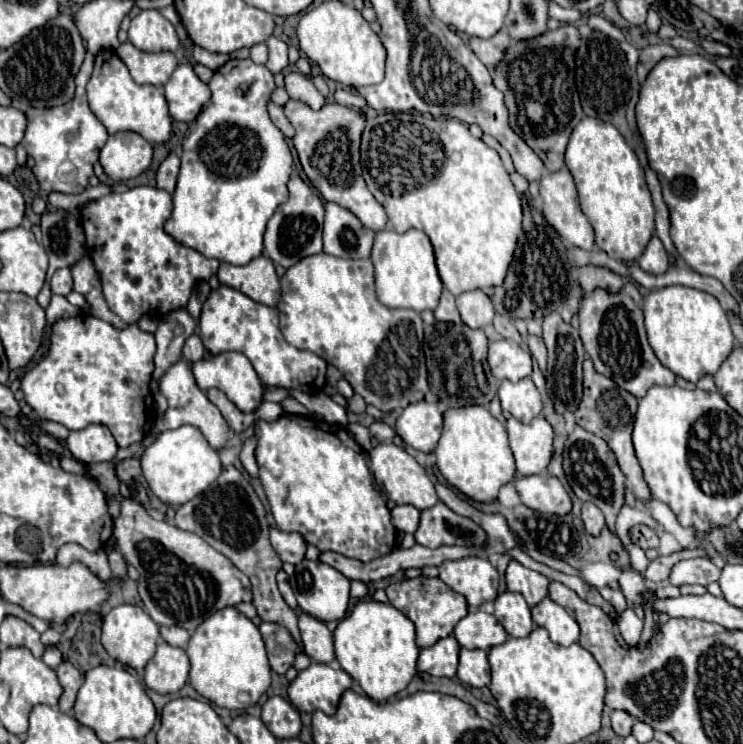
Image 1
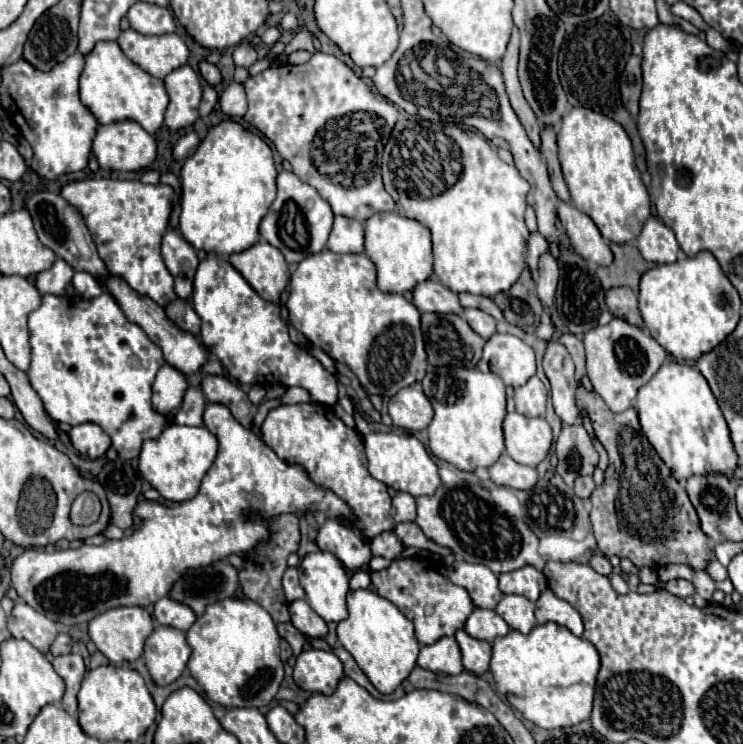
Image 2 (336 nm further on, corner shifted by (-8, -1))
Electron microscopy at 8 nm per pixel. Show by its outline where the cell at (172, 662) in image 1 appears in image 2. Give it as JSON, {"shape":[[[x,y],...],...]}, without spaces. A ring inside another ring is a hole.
{"shape":[[[157,627],[145,643],[143,657],[145,657],[145,665],[147,665],[153,681],[157,685],[169,685],[175,679],[179,679],[179,675],[187,667],[187,661],[191,657],[191,647],[189,647],[183,631],[175,631],[173,627]]]}

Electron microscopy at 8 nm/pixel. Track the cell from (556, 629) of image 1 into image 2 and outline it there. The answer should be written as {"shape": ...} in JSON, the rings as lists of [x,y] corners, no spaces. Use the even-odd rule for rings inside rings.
{"shape":[[[549,589],[543,591],[543,595],[535,603],[535,617],[537,623],[559,623],[567,627],[573,635],[583,635],[583,621],[581,615],[563,599],[557,599]]]}

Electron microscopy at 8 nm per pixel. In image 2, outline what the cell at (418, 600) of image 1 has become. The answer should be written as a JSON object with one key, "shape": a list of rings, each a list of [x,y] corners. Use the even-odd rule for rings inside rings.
{"shape":[[[397,559],[389,569],[371,573],[371,581],[381,597],[389,599],[413,621],[415,637],[421,645],[431,645],[441,637],[453,637],[455,631],[465,627],[467,617],[475,609],[463,587],[451,583],[439,571],[433,571],[423,559]]]}

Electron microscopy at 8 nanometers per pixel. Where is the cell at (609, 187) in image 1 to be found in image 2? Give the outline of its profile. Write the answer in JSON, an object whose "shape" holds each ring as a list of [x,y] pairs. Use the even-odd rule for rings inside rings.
{"shape":[[[573,107],[561,119],[557,143],[563,177],[575,207],[595,221],[607,241],[623,245],[637,239],[643,223],[651,215],[651,201],[635,165],[631,139],[625,129],[603,113]]]}

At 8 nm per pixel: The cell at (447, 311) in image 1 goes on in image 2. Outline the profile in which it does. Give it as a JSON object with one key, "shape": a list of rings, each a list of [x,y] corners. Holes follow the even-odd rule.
{"shape":[[[427,279],[419,283],[413,291],[413,303],[421,313],[461,313],[463,307],[459,303],[457,293],[447,289],[435,279]]]}

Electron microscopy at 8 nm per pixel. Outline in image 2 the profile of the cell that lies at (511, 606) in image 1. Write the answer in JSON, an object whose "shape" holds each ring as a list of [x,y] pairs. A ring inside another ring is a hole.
{"shape":[[[505,595],[495,611],[507,621],[507,625],[515,631],[529,633],[537,621],[535,621],[535,605],[529,599],[523,599],[523,595]]]}

